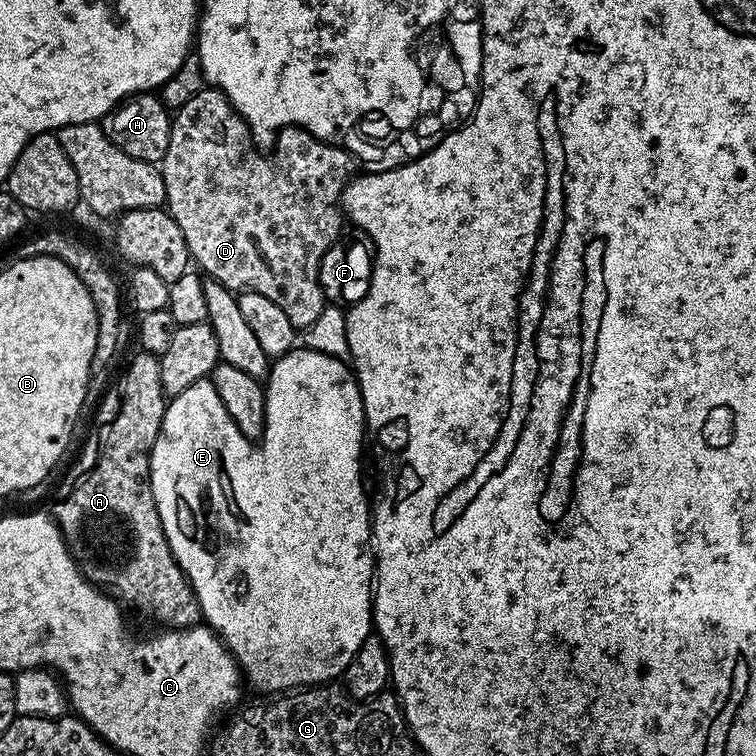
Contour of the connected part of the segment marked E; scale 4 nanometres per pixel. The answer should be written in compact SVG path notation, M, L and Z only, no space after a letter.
M303 346L293 347L292 351L279 357L271 365L270 371L266 377L266 387L264 390L264 401L266 402L266 426L264 434L259 441L258 446L253 441L248 440L242 434L242 430L238 430L238 426L234 426L234 422L230 418L230 414L226 414L226 406L222 406L222 398L218 398L218 390L214 390L211 379L199 380L194 382L194 386L190 386L190 390L182 390L182 394L171 397L167 401L164 409L164 417L162 418L162 426L158 438L154 442L154 450L150 458L150 482L152 483L152 493L154 494L154 502L158 506L158 518L162 518L162 530L168 539L170 550L174 554L176 564L183 571L188 581L192 583L192 589L196 595L196 601L200 607L200 614L203 623L211 628L232 653L245 681L248 680L256 688L261 688L264 692L272 692L268 694L284 694L289 690L303 690L309 686L317 684L327 684L335 681L337 678L343 677L346 666L350 666L350 658L354 658L354 654L358 654L358 646L362 646L362 642L366 642L368 636L374 632L374 613L372 611L372 597L374 595L374 552L369 547L372 538L372 517L370 515L370 500L364 497L364 484L360 481L360 443L365 443L366 429L364 426L364 403L360 397L360 385L357 384L353 369L339 356L331 356L325 352L318 350L310 350Z

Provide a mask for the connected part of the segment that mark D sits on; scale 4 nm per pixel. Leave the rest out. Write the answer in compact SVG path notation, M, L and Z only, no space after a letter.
M214 87L200 88L198 94L194 94L194 98L190 98L190 102L186 102L182 107L175 109L172 116L170 146L166 146L166 158L162 165L164 185L166 186L164 199L168 215L174 218L174 222L178 222L178 230L182 230L182 238L186 238L189 257L205 277L226 286L233 294L239 294L243 291L257 292L262 294L262 298L270 298L270 302L275 302L283 310L286 318L290 318L290 322L296 329L303 330L310 326L310 322L317 320L318 314L322 314L322 310L326 307L324 291L320 285L320 263L326 254L326 250L330 250L333 244L341 239L342 209L340 207L340 196L343 194L344 185L348 183L350 173L353 171L353 169L351 170L353 161L350 159L349 153L345 152L343 148L330 145L324 140L311 136L304 128L295 126L281 128L279 132L275 133L275 140L276 145L273 146L272 153L269 156L263 156L256 149L257 141L253 137L251 128L243 118L236 115L236 111L232 109L232 103Z

